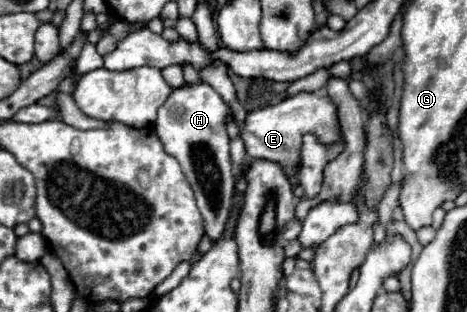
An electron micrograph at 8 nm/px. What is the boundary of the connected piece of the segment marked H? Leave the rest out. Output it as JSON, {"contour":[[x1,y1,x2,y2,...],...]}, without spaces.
{"contour":[[206,82,184,84,180,88,174,88,172,94,168,96,168,100,160,106,158,118,156,118,156,124,154,124,154,130,156,130,164,150,168,154,172,154,184,170,184,174,186,174,186,178,188,178,188,182,194,190,198,208,204,216,204,230,212,240,218,240,220,234,224,232,228,212,230,212,230,196,234,194,234,176,232,176,232,160,230,160,230,136,226,132,228,114,230,114,228,104,220,98,220,94,210,84,206,84]]}

